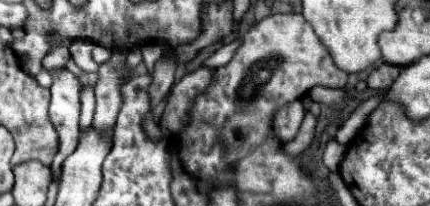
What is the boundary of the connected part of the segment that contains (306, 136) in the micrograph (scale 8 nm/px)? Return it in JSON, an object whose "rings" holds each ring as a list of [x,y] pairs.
{"rings":[[[308,111],[306,117],[304,117],[304,121],[302,121],[302,127],[300,127],[298,135],[296,135],[292,141],[282,143],[280,149],[282,149],[284,153],[288,153],[288,155],[300,155],[300,153],[310,145],[310,141],[312,141],[314,125],[316,125],[316,117]]]}

